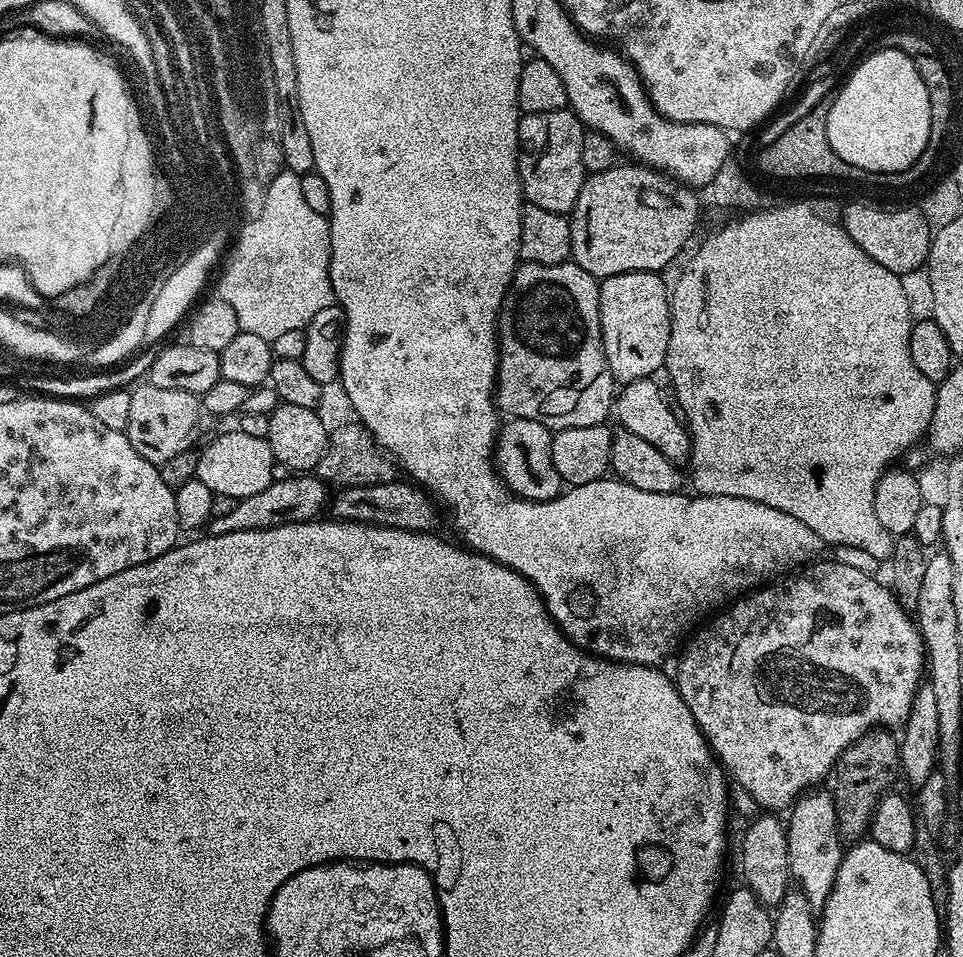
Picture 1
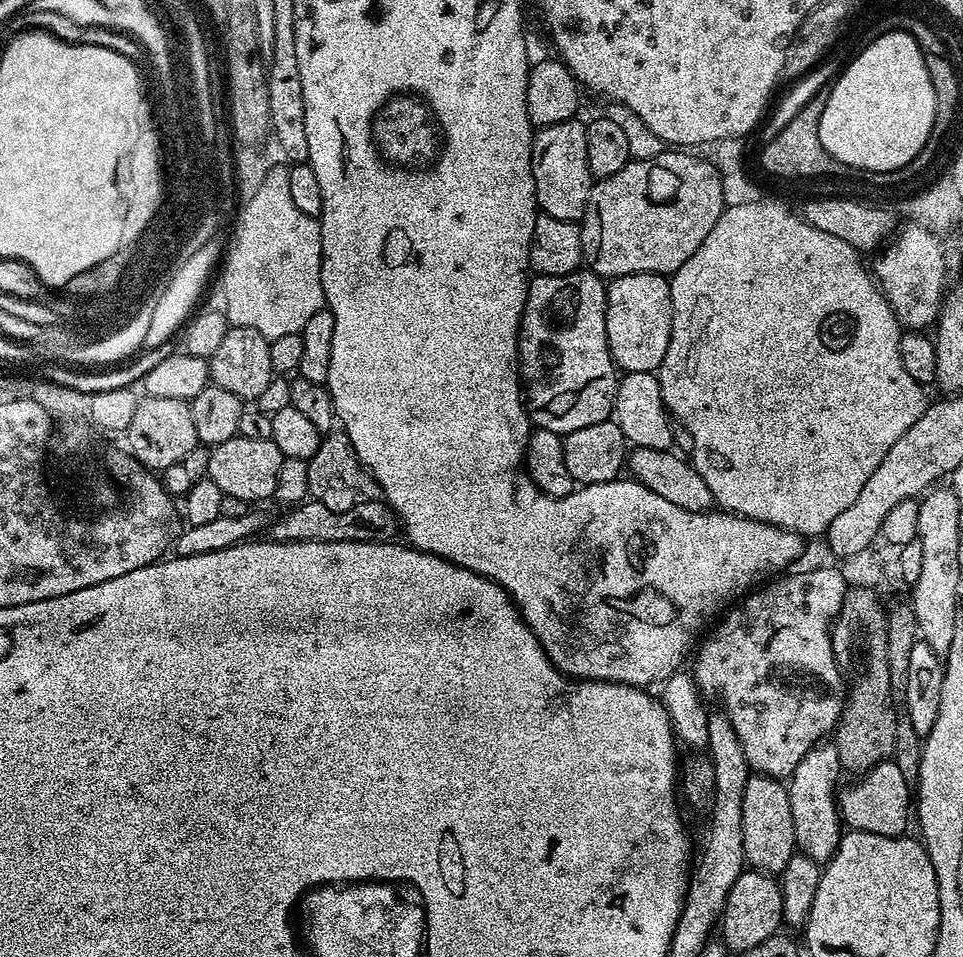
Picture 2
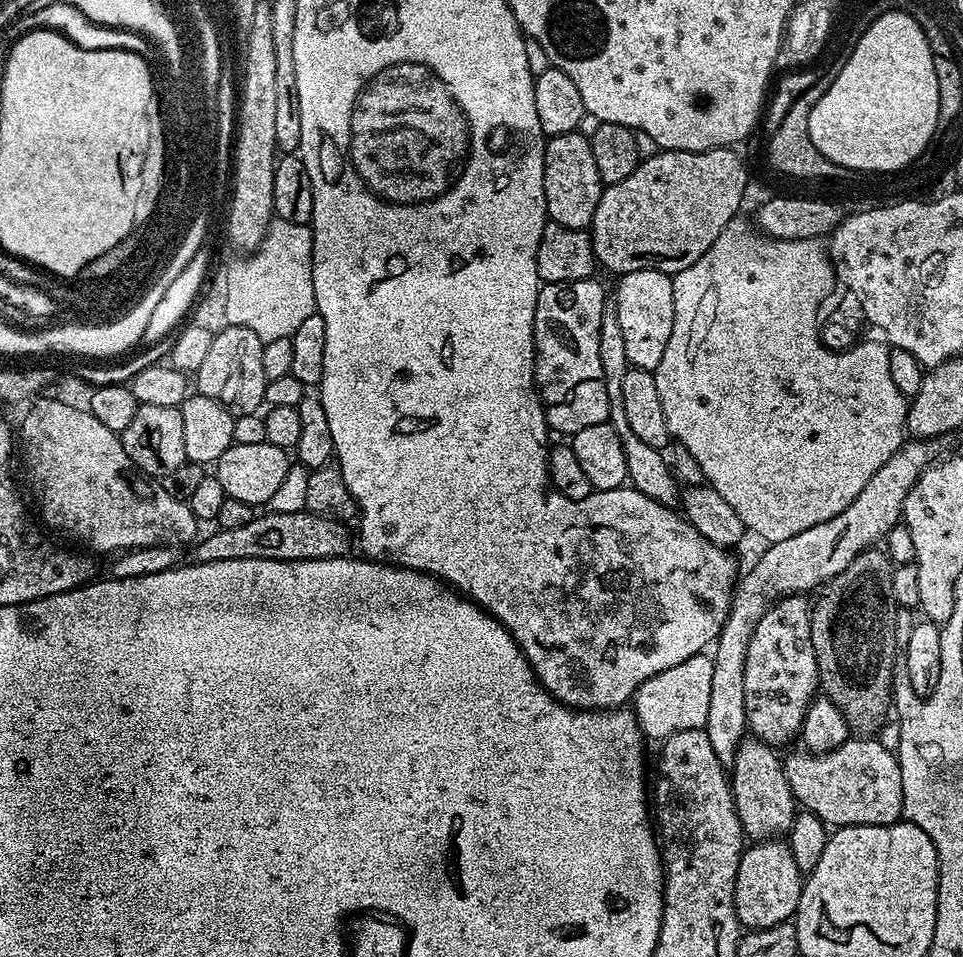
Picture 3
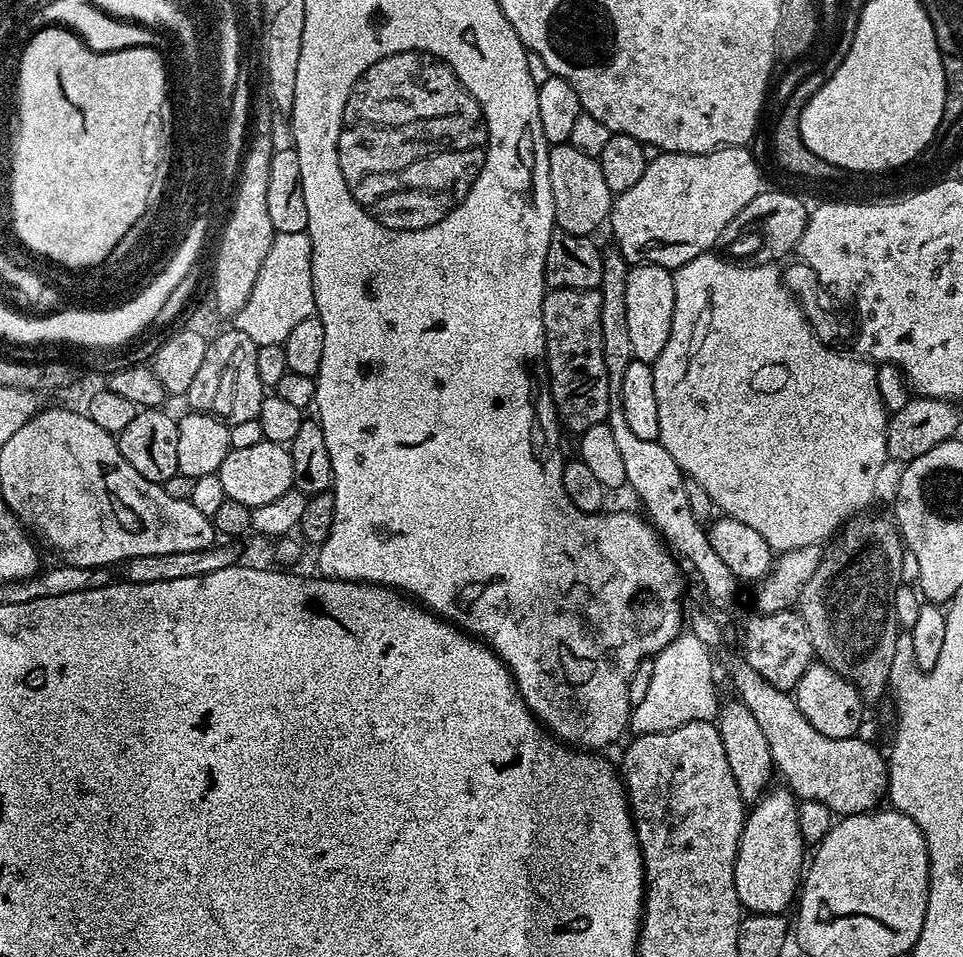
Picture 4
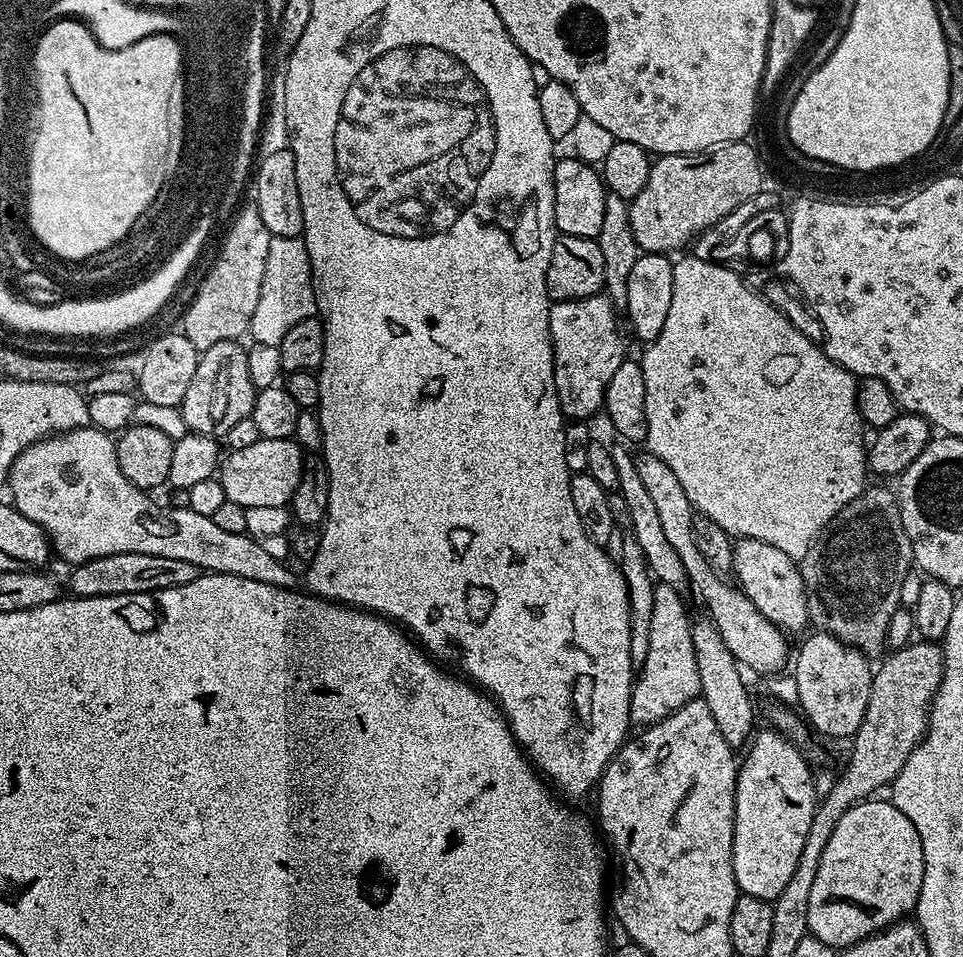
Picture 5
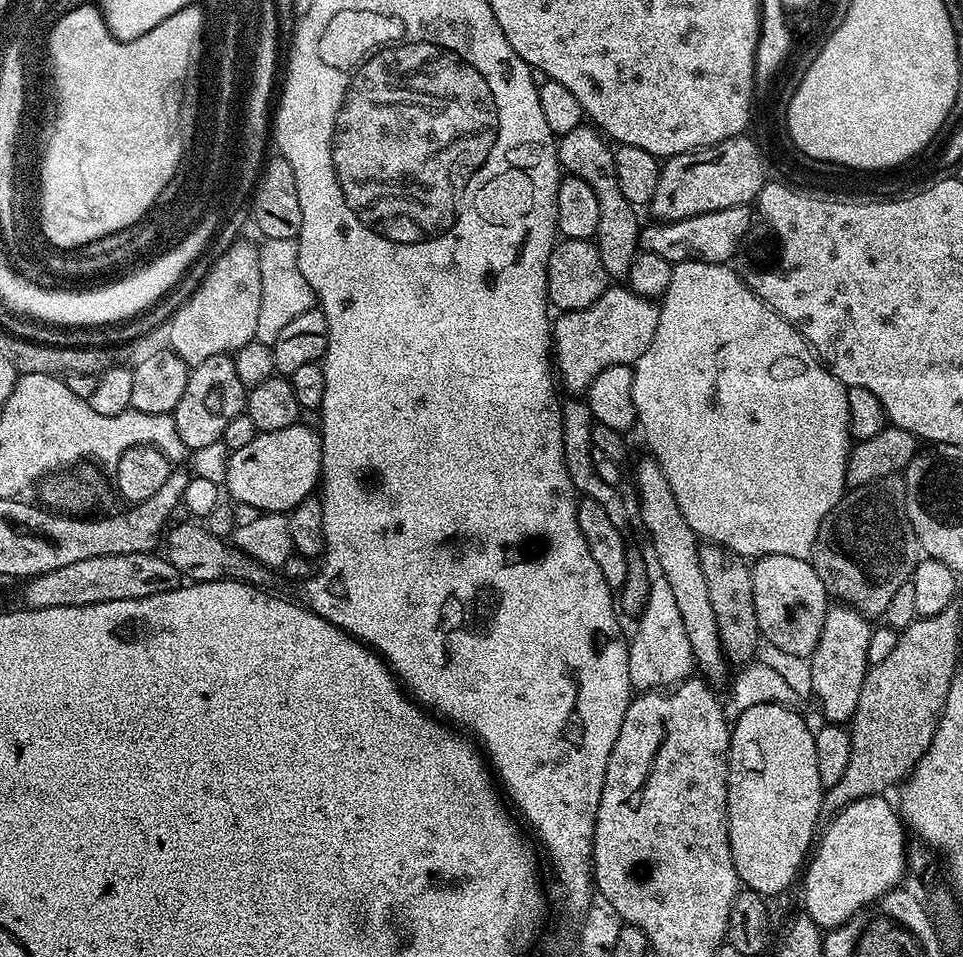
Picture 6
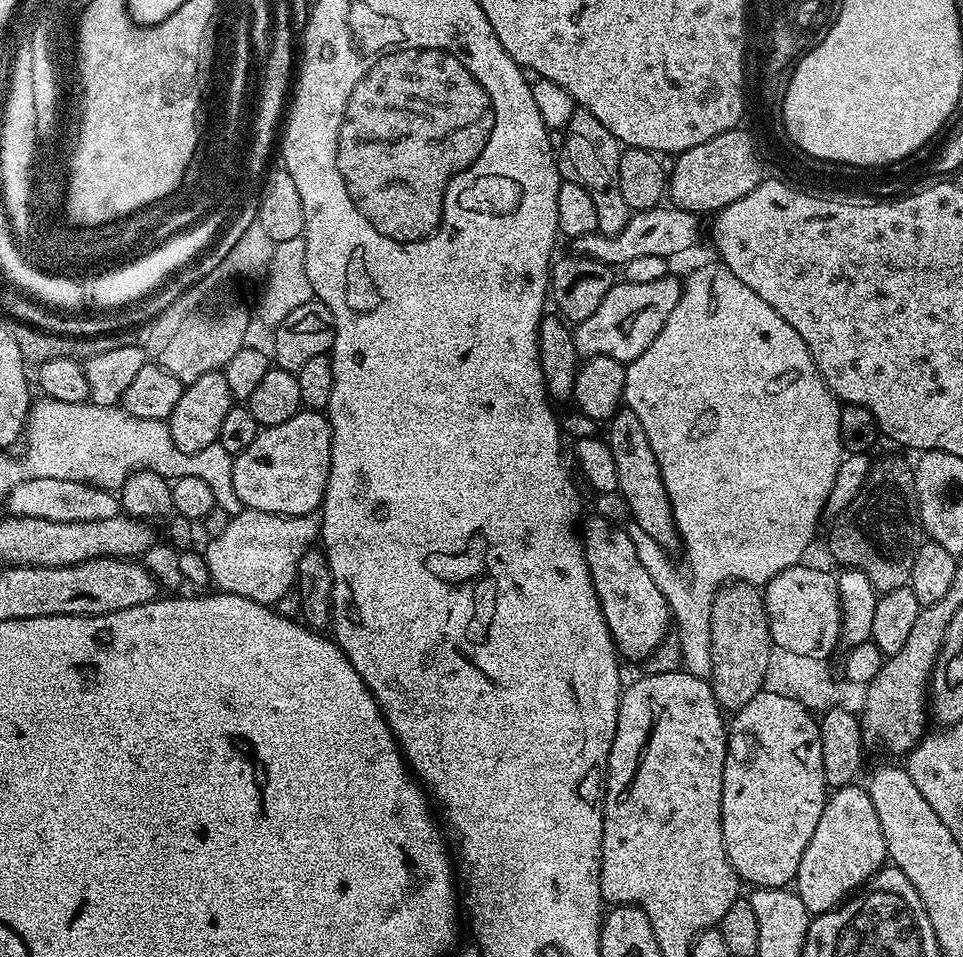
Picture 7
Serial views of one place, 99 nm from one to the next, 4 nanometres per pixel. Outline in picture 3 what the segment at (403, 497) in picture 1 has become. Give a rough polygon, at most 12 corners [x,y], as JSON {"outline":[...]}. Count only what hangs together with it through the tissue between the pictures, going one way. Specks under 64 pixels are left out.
{"outline":[[300,512],[253,515],[191,545],[191,563],[346,556],[347,523]]}

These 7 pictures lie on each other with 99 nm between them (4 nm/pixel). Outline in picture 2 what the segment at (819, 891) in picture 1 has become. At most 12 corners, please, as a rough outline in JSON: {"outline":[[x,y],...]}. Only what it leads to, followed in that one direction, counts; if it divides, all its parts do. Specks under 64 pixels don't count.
{"outline":[[835,743],[801,758],[786,784],[796,847],[817,862],[840,845]]}

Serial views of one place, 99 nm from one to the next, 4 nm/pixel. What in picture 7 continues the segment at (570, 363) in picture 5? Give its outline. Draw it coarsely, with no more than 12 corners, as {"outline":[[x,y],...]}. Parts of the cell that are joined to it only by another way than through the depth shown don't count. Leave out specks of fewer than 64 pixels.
{"outline":[[613,283],[575,325],[578,356],[631,364],[666,326],[682,284]]}

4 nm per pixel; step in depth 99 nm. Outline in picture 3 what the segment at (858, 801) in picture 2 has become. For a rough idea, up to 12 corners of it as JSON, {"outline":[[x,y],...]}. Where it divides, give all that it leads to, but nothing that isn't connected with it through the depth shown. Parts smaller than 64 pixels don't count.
{"outline":[[876,738],[784,760],[828,826],[903,817],[900,758]]}

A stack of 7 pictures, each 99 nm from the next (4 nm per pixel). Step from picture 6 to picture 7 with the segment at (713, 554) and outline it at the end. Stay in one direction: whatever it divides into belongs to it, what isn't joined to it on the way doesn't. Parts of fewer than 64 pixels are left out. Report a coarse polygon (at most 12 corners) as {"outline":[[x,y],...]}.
{"outline":[[725,584],[710,610],[710,683],[725,713],[762,691],[763,591]]}

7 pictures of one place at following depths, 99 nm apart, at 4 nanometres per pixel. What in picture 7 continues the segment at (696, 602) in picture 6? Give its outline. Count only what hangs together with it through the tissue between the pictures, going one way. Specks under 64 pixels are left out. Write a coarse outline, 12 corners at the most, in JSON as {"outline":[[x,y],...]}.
{"outline":[[638,414],[607,421],[618,496],[653,545],[678,533]]}

